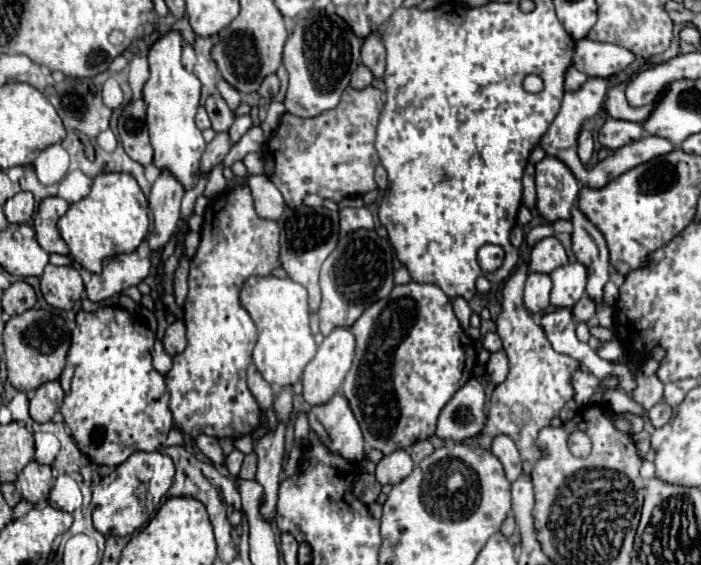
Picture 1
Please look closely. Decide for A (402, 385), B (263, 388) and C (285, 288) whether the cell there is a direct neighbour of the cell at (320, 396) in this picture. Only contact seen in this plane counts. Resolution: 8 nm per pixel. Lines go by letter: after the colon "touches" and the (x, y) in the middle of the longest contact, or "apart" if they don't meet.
A: touches (353, 358)
B: apart
C: touches (309, 361)

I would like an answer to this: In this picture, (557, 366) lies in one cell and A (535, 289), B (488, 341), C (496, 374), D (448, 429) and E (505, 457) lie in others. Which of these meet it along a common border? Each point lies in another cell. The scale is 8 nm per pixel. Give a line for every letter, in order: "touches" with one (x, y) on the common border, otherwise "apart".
A: touches (522, 297)
B: touches (499, 338)
C: touches (508, 366)
D: touches (485, 421)
E: touches (513, 442)

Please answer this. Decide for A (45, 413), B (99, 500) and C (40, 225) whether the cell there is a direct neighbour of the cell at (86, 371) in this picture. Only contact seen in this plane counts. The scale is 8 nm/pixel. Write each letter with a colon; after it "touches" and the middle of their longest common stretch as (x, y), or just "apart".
A: touches (63, 392)
B: touches (135, 452)
C: apart

